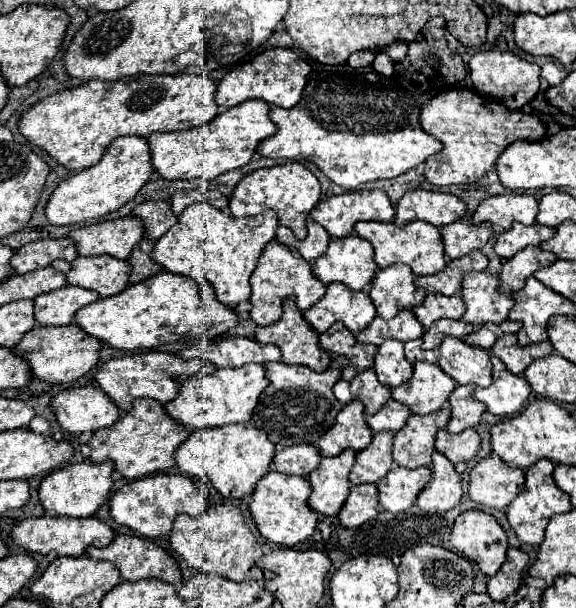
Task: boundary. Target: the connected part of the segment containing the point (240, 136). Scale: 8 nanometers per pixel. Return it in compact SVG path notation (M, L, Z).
M246 101L230 107L200 127L174 133L154 133L148 137L154 171L162 179L216 179L218 175L240 169L250 163L258 143L276 133L276 125L268 117L266 101Z

